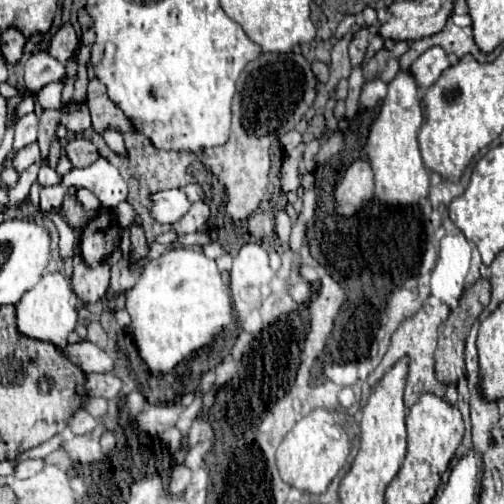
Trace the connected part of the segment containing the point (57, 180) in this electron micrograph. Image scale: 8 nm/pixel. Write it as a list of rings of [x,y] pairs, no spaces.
[[[41,167],[39,171],[39,183],[41,185],[61,185],[61,175],[49,167]]]

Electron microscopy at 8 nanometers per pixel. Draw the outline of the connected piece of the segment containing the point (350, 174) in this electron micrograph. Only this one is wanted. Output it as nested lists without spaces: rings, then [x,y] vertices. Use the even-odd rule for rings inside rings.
[[[363,159],[353,161],[335,191],[337,211],[341,215],[351,215],[351,211],[355,211],[359,203],[367,203],[367,199],[371,199],[373,195],[375,195],[375,183],[369,163]]]

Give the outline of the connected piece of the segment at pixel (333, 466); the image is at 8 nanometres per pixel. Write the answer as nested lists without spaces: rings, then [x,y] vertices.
[[[321,407],[313,409],[293,425],[293,429],[277,447],[277,467],[281,479],[291,487],[297,487],[307,493],[323,493],[333,481],[333,477],[343,469],[349,449],[349,437],[343,431],[341,423],[335,419],[335,415]]]

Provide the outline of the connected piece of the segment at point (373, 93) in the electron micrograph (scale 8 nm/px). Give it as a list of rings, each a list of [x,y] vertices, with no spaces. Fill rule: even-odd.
[[[369,79],[363,83],[359,103],[365,103],[365,109],[375,107],[387,95],[387,85],[381,79]]]

